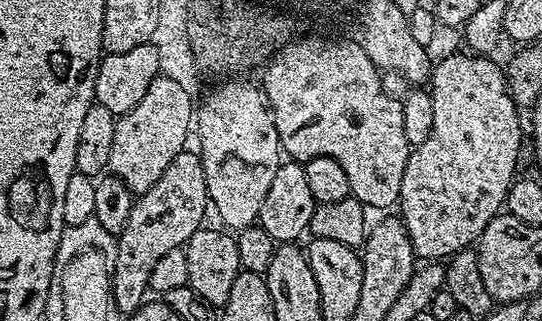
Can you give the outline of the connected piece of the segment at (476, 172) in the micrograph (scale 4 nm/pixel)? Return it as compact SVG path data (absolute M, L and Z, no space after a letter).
M473 52L466 54L450 54L447 58L437 59L432 70L432 83L429 87L432 96L432 132L428 132L428 138L419 146L413 147L408 156L408 164L404 168L404 180L400 184L400 217L406 225L407 235L411 240L411 246L415 255L422 260L446 260L451 254L473 247L477 243L486 225L496 217L503 209L506 193L516 177L514 169L518 166L518 153L522 150L522 130L524 134L524 122L518 119L519 107L514 105L512 96L506 87L506 75L501 65L497 66L490 56L483 56Z

